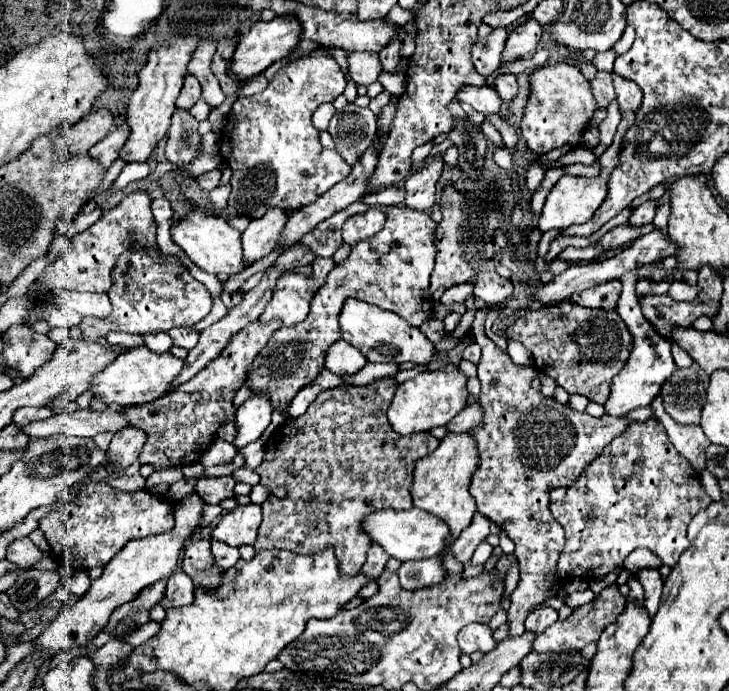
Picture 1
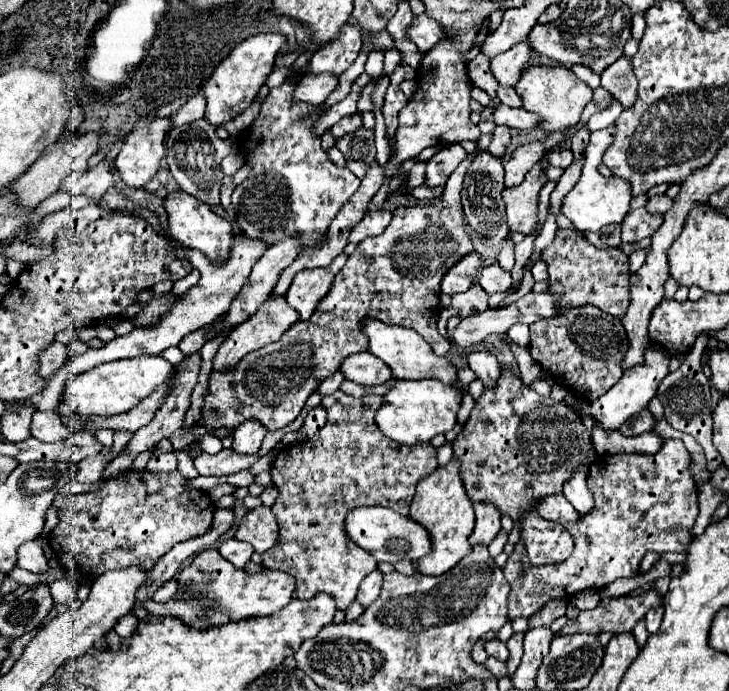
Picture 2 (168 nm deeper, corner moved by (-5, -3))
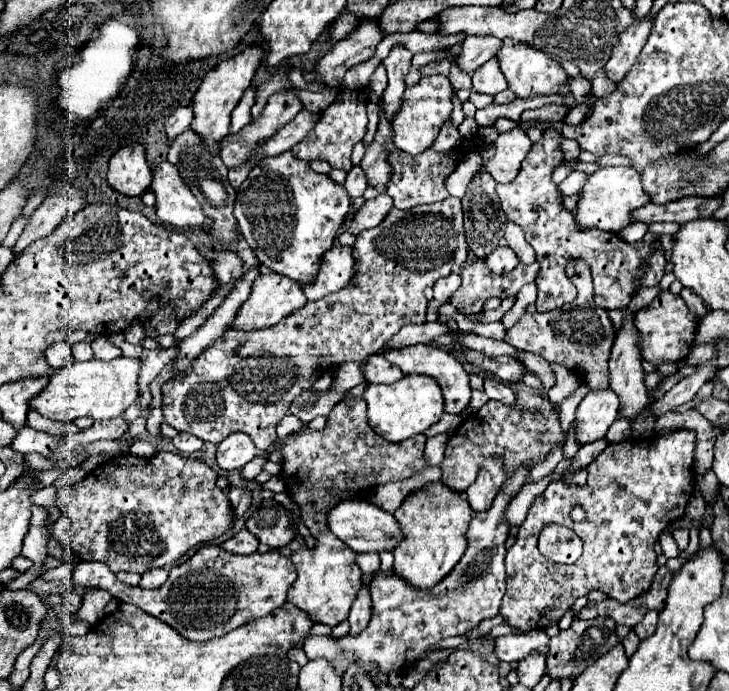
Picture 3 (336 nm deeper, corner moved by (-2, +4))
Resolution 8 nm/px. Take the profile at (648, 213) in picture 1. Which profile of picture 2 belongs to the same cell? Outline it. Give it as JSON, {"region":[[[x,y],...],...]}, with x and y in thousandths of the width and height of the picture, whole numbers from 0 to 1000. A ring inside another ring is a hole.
{"region":[[[898,282],[888,291],[888,305],[890,308],[912,308],[923,297],[923,288],[915,282]]]}

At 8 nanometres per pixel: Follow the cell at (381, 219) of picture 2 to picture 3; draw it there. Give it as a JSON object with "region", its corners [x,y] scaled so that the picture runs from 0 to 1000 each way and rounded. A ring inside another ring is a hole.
{"region":[[[521,281],[519,287],[510,287],[510,289],[502,289],[497,295],[497,301],[488,307],[488,313],[486,313],[477,336],[483,336],[486,342],[491,342],[497,333],[519,327],[527,318],[527,313],[535,307],[538,298],[540,295],[538,295],[535,284],[529,284],[529,281]]]}

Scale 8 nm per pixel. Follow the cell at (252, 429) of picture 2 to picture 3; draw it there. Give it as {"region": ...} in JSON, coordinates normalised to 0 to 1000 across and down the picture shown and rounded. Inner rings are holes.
{"region":[[[321,625],[299,643],[296,669],[307,680],[321,680],[321,677],[329,680],[348,660],[354,660],[354,651],[343,637],[343,631],[337,631],[335,625]]]}

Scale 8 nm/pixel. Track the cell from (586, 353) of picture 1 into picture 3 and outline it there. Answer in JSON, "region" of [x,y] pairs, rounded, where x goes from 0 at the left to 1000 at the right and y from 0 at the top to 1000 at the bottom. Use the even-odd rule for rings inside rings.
{"region":[[[782,379],[776,397],[785,405],[796,408],[796,428],[790,434],[790,446],[765,446],[752,454],[719,454],[694,483],[694,495],[711,507],[727,507],[741,512],[754,527],[771,527],[779,535],[796,535],[798,553],[807,556],[809,564],[823,564],[837,559],[837,535],[834,518],[842,495],[842,469],[834,460],[834,452],[818,443],[812,423],[809,388],[798,379]]]}

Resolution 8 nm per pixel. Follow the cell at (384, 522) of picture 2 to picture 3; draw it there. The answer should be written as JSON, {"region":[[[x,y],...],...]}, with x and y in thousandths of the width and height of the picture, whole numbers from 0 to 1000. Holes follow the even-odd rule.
{"region":[[[483,721],[483,724],[469,724],[461,735],[453,738],[450,747],[450,761],[453,767],[469,781],[475,784],[486,799],[538,799],[546,784],[551,784],[554,770],[549,764],[549,755],[540,750],[540,744],[527,741],[524,735],[519,735],[516,729],[499,724],[499,721]]]}

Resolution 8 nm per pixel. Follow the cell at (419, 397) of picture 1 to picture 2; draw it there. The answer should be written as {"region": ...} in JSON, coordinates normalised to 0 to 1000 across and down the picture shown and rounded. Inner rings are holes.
{"region":[[[599,548],[578,551],[545,551],[528,572],[514,598],[514,612],[523,627],[545,641],[569,644],[575,638],[591,638],[597,630],[610,630],[627,612],[627,595],[632,589],[632,566],[621,557],[610,557]]]}

